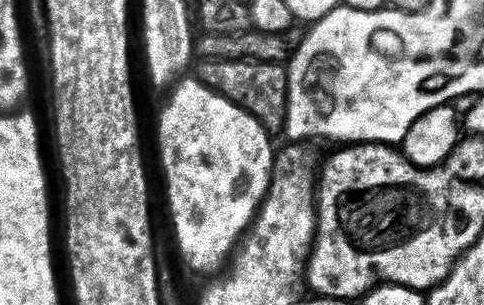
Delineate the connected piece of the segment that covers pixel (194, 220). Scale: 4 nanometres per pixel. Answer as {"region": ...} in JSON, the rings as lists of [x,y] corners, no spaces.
{"region":[[[198,79],[185,80],[174,86],[175,94],[168,99],[159,117],[159,149],[163,152],[163,171],[177,243],[193,270],[211,273],[228,264],[233,250],[240,244],[239,233],[246,234],[259,216],[271,189],[276,150],[270,132],[252,113],[245,112]]]}

